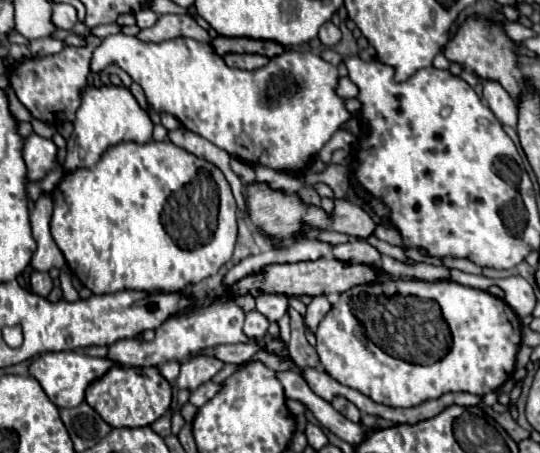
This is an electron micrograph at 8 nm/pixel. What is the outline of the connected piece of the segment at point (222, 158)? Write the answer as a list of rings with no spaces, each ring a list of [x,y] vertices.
[[[183,126],[177,128],[177,130],[173,130],[173,132],[169,132],[169,140],[171,140],[173,144],[177,144],[179,148],[183,148],[183,150],[199,156],[199,158],[205,158],[205,160],[213,162],[217,168],[221,168],[221,172],[225,174],[225,178],[231,182],[231,188],[233,188],[233,196],[235,196],[235,200],[237,200],[237,206],[239,206],[239,208],[243,210],[243,214],[245,214],[243,182],[241,182],[241,178],[239,178],[239,176],[231,170],[231,166],[229,166],[229,160],[231,160],[229,152],[217,148],[215,144],[209,144],[209,140],[205,140],[203,136],[197,136],[195,132],[189,132],[189,130],[183,128]]]

